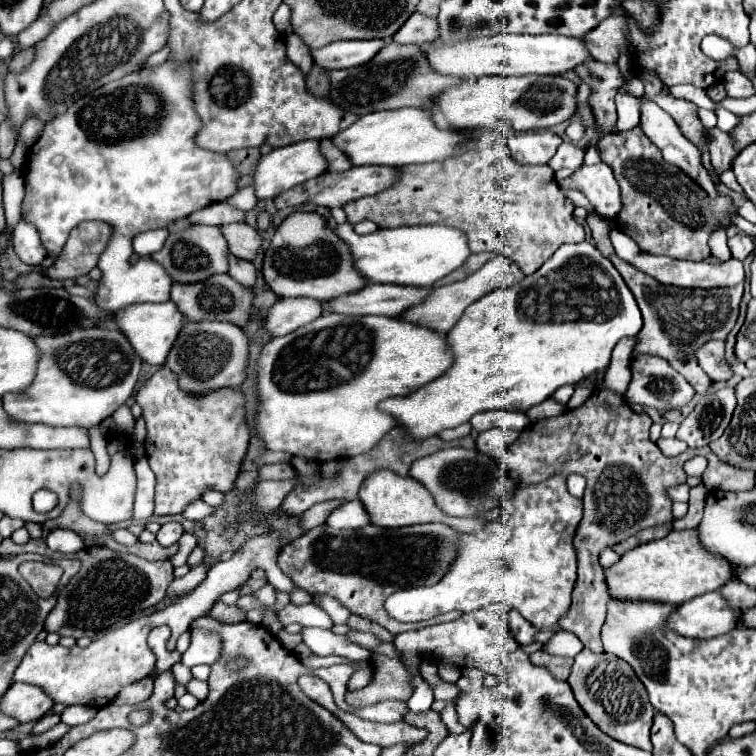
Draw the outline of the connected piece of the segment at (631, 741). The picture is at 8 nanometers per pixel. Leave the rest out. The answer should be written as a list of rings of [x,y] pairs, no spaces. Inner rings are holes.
[[[583,648],[579,656],[575,658],[573,672],[567,682],[571,684],[577,702],[585,708],[587,716],[595,724],[599,724],[601,730],[605,730],[609,736],[629,746],[651,750],[649,730],[651,730],[651,720],[653,720],[655,710],[649,702],[645,686],[641,684],[641,680],[637,678],[633,668],[625,660],[607,652],[595,654],[589,648]],[[629,718],[633,720],[629,722]]]

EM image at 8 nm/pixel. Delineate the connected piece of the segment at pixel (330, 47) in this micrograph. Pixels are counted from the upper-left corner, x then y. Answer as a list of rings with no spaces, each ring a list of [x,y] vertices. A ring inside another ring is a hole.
[[[341,40],[313,50],[313,60],[327,70],[353,68],[369,62],[387,40]]]

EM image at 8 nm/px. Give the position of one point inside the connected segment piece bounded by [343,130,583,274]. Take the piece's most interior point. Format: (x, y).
(518, 211)

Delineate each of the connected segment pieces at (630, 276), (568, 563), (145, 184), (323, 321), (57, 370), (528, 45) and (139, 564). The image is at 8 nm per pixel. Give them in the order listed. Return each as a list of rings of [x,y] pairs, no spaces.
[[[589,214],[587,216],[587,224],[593,232],[593,240],[595,246],[603,252],[603,256],[607,256],[609,260],[613,260],[615,268],[619,270],[619,274],[623,276],[623,280],[627,282],[629,290],[633,292],[633,296],[637,298],[637,304],[643,312],[643,328],[635,338],[635,348],[631,352],[631,360],[639,354],[651,354],[651,356],[659,356],[663,360],[667,360],[681,376],[685,376],[689,380],[689,384],[693,384],[695,390],[709,390],[709,386],[713,384],[713,380],[703,372],[703,368],[697,362],[697,350],[709,342],[709,340],[725,340],[729,336],[729,332],[733,330],[737,316],[739,316],[739,304],[741,304],[741,296],[743,296],[743,284],[739,284],[737,288],[715,288],[715,290],[701,290],[701,288],[679,288],[679,286],[669,286],[669,284],[661,284],[657,282],[653,276],[647,276],[645,272],[641,272],[639,268],[631,266],[629,262],[621,260],[615,252],[613,246],[609,244],[609,224],[599,216],[599,214]]]
[[[555,474],[543,480],[541,484],[517,482],[513,494],[501,504],[501,510],[501,518],[495,522],[487,522],[481,530],[473,534],[459,532],[461,538],[457,558],[437,584],[399,590],[385,600],[385,610],[399,622],[421,622],[451,610],[467,614],[485,608],[487,604],[501,602],[519,610],[519,614],[525,616],[531,624],[537,624],[537,628],[550,628],[556,625],[567,613],[569,607],[566,607],[566,603],[571,603],[572,591],[577,580],[577,554],[573,546],[573,536],[583,518],[583,500],[571,496],[565,478]]]
[[[167,60],[159,66],[153,68],[141,68],[139,72],[133,72],[133,74],[127,74],[115,82],[109,82],[105,84],[103,88],[95,90],[93,94],[89,94],[89,98],[85,100],[77,100],[75,104],[71,104],[71,108],[57,116],[53,122],[45,124],[39,140],[29,148],[29,166],[27,166],[27,172],[25,172],[25,182],[27,182],[27,188],[25,188],[25,200],[23,200],[23,212],[27,216],[27,220],[31,224],[37,226],[39,230],[39,236],[41,236],[41,242],[47,250],[47,256],[57,256],[71,232],[71,228],[75,228],[79,222],[83,220],[103,220],[107,222],[111,228],[113,228],[113,234],[111,234],[111,240],[107,244],[107,248],[103,250],[103,254],[99,256],[99,269],[103,276],[111,276],[119,270],[123,270],[127,264],[130,264],[129,260],[133,256],[133,246],[131,246],[131,240],[141,234],[141,232],[147,232],[147,230],[155,230],[155,228],[167,228],[171,222],[179,220],[179,218],[185,218],[201,208],[205,208],[207,204],[211,202],[225,202],[229,200],[239,188],[237,188],[237,180],[239,180],[239,174],[235,170],[235,166],[231,164],[231,160],[227,158],[227,154],[223,152],[211,152],[211,150],[203,150],[195,144],[195,136],[199,134],[201,130],[201,118],[199,114],[195,112],[195,106],[193,106],[193,82],[191,82],[191,68],[189,68],[189,62],[183,60]]]
[[[327,314],[319,316],[293,334],[273,338],[257,360],[257,432],[269,450],[283,450],[291,456],[303,456],[315,462],[343,460],[369,452],[389,430],[397,426],[397,420],[381,412],[377,404],[393,396],[409,396],[427,382],[439,378],[451,364],[453,354],[447,348],[447,336],[407,322],[403,318],[389,316],[347,316]]]
[[[101,326],[67,332],[65,336],[41,336],[35,338],[35,344],[43,354],[33,384],[25,392],[3,396],[3,408],[15,420],[91,428],[123,406],[135,390],[141,358],[117,328]]]
[[[497,34],[481,40],[467,40],[461,44],[441,44],[435,40],[433,44],[423,46],[429,62],[441,74],[453,74],[461,78],[471,76],[557,76],[569,70],[575,70],[585,60],[591,58],[585,42],[581,38],[561,36],[561,34],[545,34],[545,36],[525,36],[525,34]]]
[[[91,546],[73,554],[73,558],[81,560],[81,572],[61,590],[57,606],[45,620],[45,630],[57,632],[59,636],[93,636],[139,610],[147,610],[163,600],[167,586],[175,578],[169,560],[147,562],[133,554],[113,552],[107,546]]]

